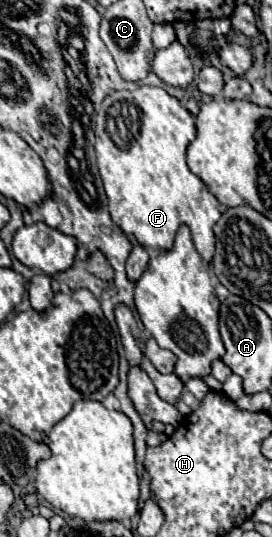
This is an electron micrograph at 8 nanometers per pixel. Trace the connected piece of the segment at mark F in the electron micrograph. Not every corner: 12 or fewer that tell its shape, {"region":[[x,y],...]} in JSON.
{"region":[[162,87],[96,117],[110,215],[144,247],[182,223],[214,255],[220,219],[186,165],[190,111]]}

